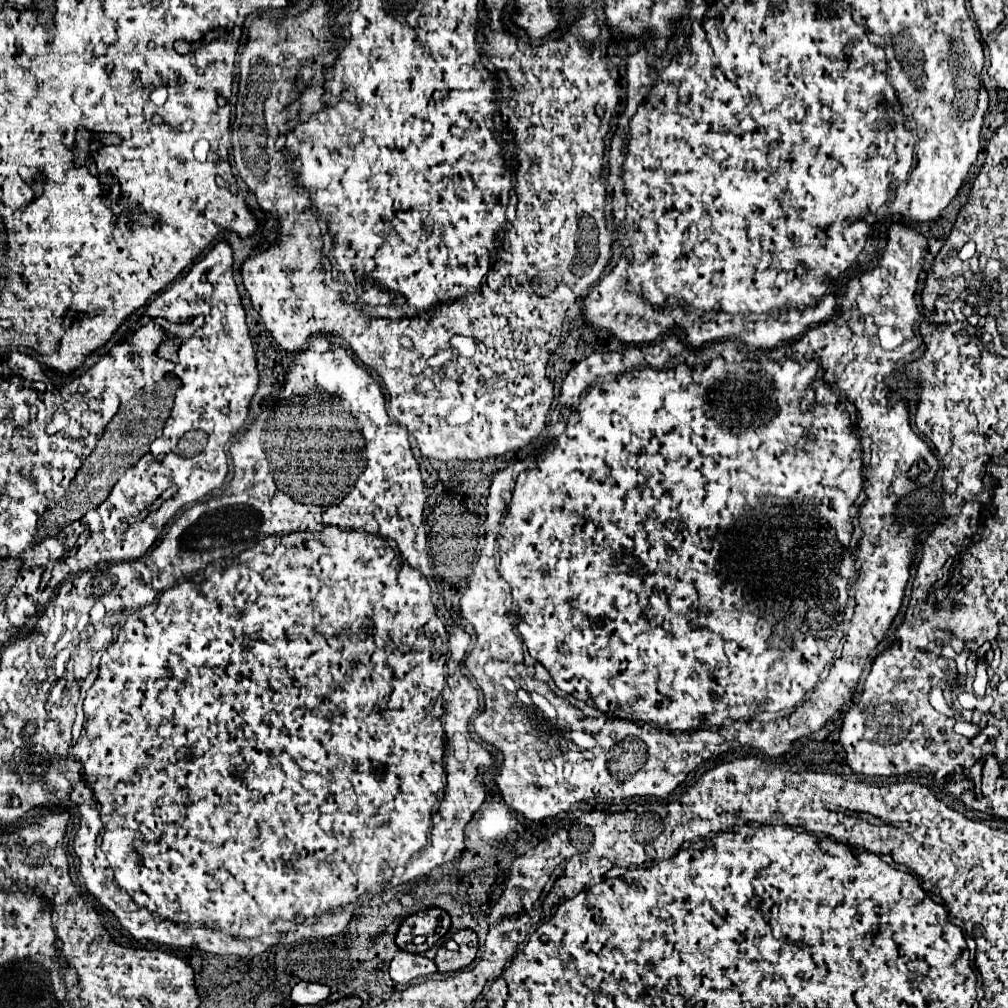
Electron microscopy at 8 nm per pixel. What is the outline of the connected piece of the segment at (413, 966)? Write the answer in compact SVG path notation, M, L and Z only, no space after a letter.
M398 952L390 962L390 978L398 984L408 984L414 978L422 978L436 972L434 960L422 956L422 954L410 954L410 952Z

